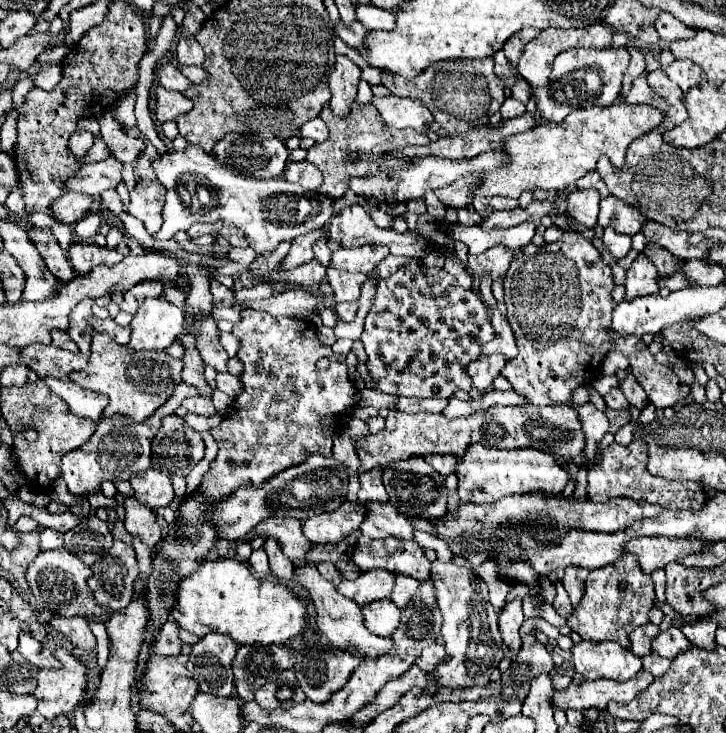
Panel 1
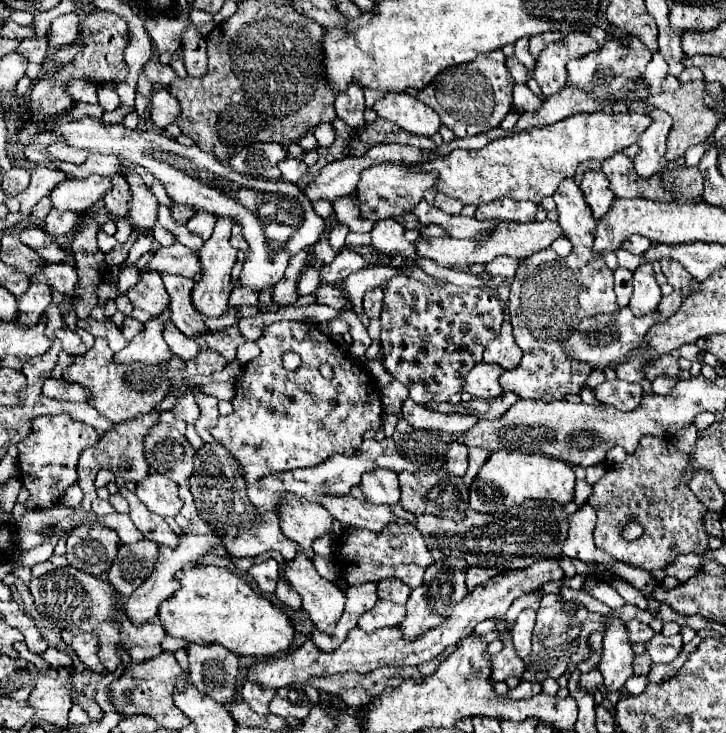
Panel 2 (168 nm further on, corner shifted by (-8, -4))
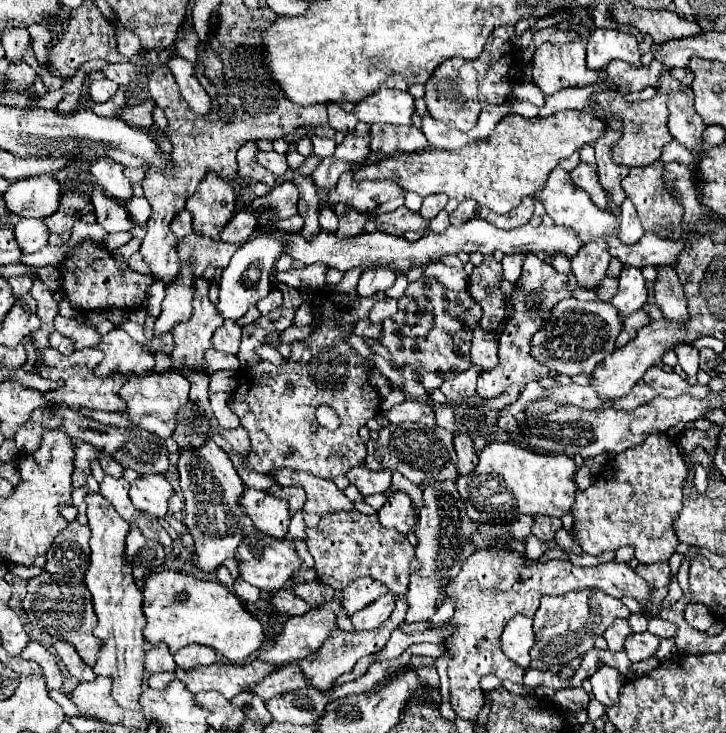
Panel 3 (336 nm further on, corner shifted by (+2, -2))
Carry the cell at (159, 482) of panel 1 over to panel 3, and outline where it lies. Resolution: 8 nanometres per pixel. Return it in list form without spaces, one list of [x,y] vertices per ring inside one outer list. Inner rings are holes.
[[[142,476],[130,484],[132,504],[156,518],[164,518],[168,498],[172,496],[172,486],[164,476]]]

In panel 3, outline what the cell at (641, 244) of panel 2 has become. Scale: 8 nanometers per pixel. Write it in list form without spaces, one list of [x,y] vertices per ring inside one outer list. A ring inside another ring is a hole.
[[[628,198],[622,202],[618,218],[620,218],[620,236],[618,238],[624,244],[636,244],[642,238],[644,230],[642,230],[640,222],[638,222],[638,214],[634,210],[634,204]]]

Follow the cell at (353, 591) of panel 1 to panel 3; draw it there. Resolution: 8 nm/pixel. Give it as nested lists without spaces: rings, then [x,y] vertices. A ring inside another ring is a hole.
[[[336,596],[332,602],[326,602],[326,604],[322,604],[320,608],[310,610],[310,612],[304,614],[304,616],[288,618],[286,624],[284,624],[284,628],[282,628],[282,632],[280,632],[280,636],[278,636],[278,640],[274,642],[274,646],[272,646],[270,650],[262,650],[262,652],[258,654],[258,658],[264,660],[264,662],[274,664],[276,670],[282,668],[282,666],[286,666],[286,664],[290,664],[290,662],[298,662],[298,660],[308,658],[310,654],[314,654],[314,652],[322,646],[322,642],[324,642],[324,640],[330,636],[330,632],[336,628],[336,610],[340,610],[340,608],[342,608],[342,604],[340,604],[340,600],[338,600],[338,596]]]

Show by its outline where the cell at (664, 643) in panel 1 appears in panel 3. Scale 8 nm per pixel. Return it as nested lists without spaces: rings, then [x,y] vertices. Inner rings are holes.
[[[650,632],[630,634],[624,642],[624,650],[626,650],[630,662],[642,662],[642,660],[648,660],[656,654],[658,644],[660,644],[660,638]]]

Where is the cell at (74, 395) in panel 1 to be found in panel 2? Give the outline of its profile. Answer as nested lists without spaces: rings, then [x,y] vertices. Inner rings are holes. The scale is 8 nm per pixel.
[[[48,378],[42,386],[42,394],[54,400],[66,400],[66,402],[88,402],[88,388],[66,382],[66,380],[56,380]]]

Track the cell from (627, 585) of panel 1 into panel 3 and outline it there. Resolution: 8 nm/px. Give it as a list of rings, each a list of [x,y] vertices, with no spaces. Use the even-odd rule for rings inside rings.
[[[600,666],[596,674],[590,676],[590,680],[592,680],[592,694],[600,704],[604,706],[618,704],[620,688],[626,682],[626,678],[618,670],[610,666]]]

